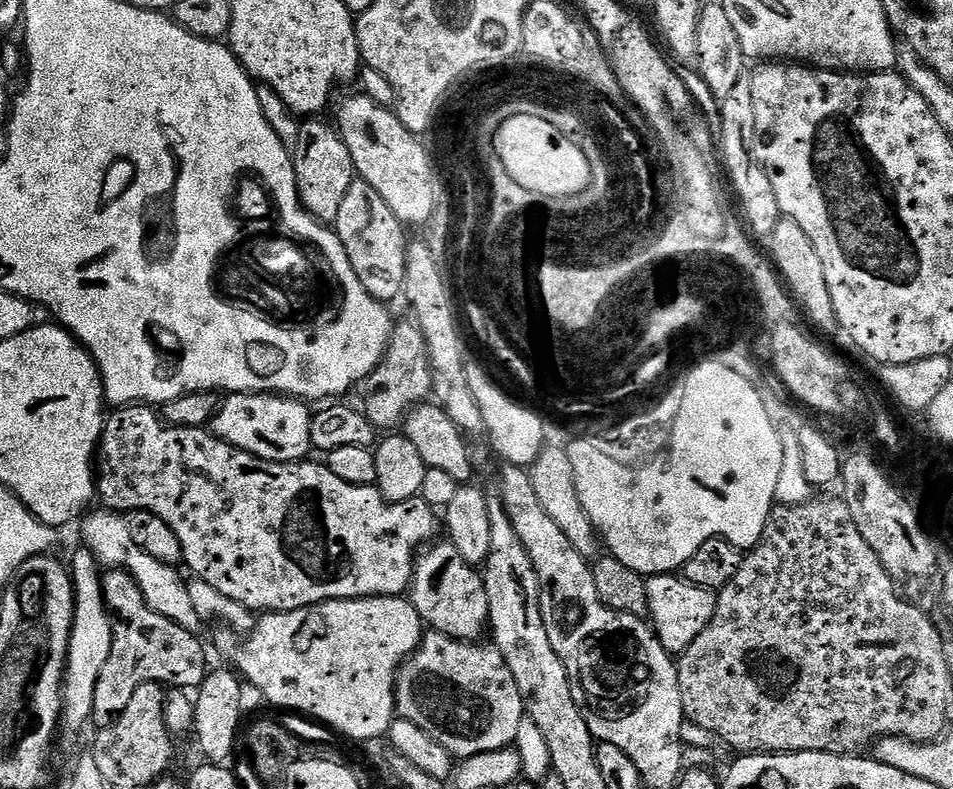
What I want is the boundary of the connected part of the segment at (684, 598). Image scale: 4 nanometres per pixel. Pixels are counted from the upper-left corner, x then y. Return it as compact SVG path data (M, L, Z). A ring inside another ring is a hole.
M676 574L649 576L645 579L646 598L648 599L648 616L662 646L669 654L679 654L710 626L716 613L717 593L710 588L694 586L689 580Z

